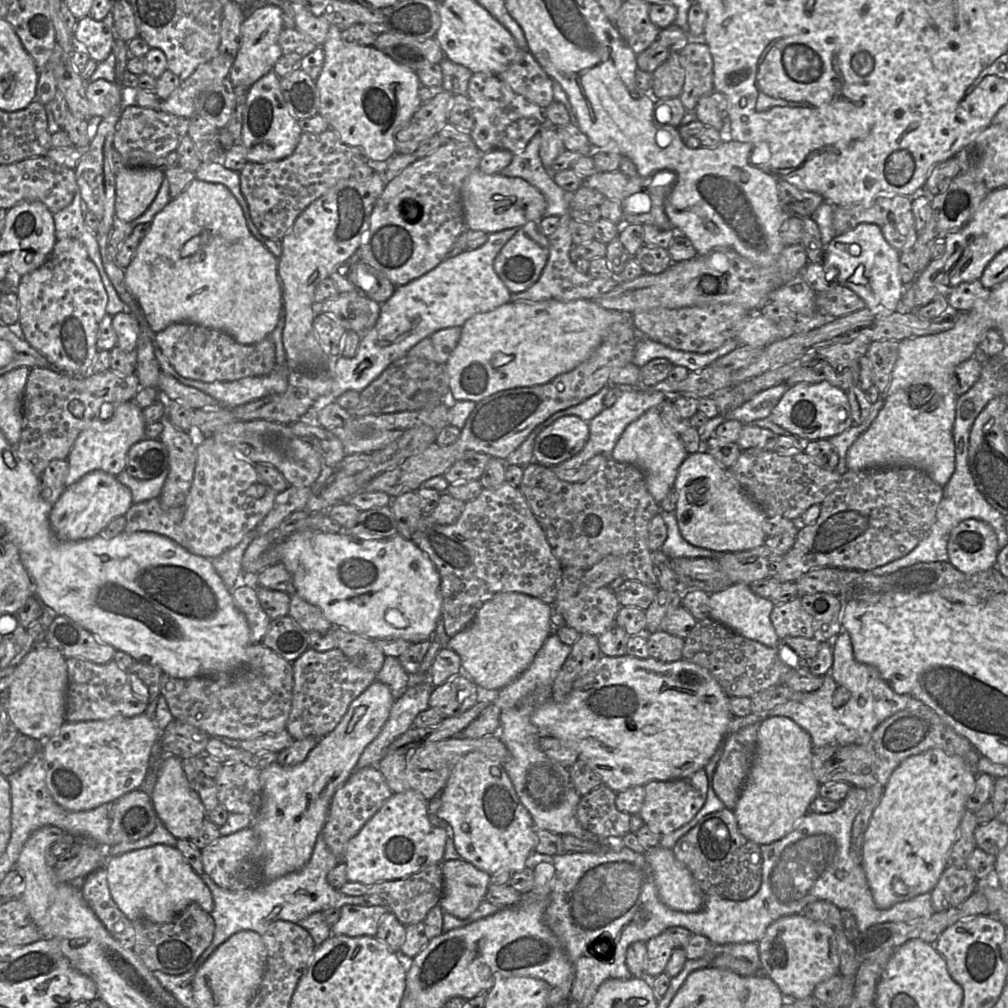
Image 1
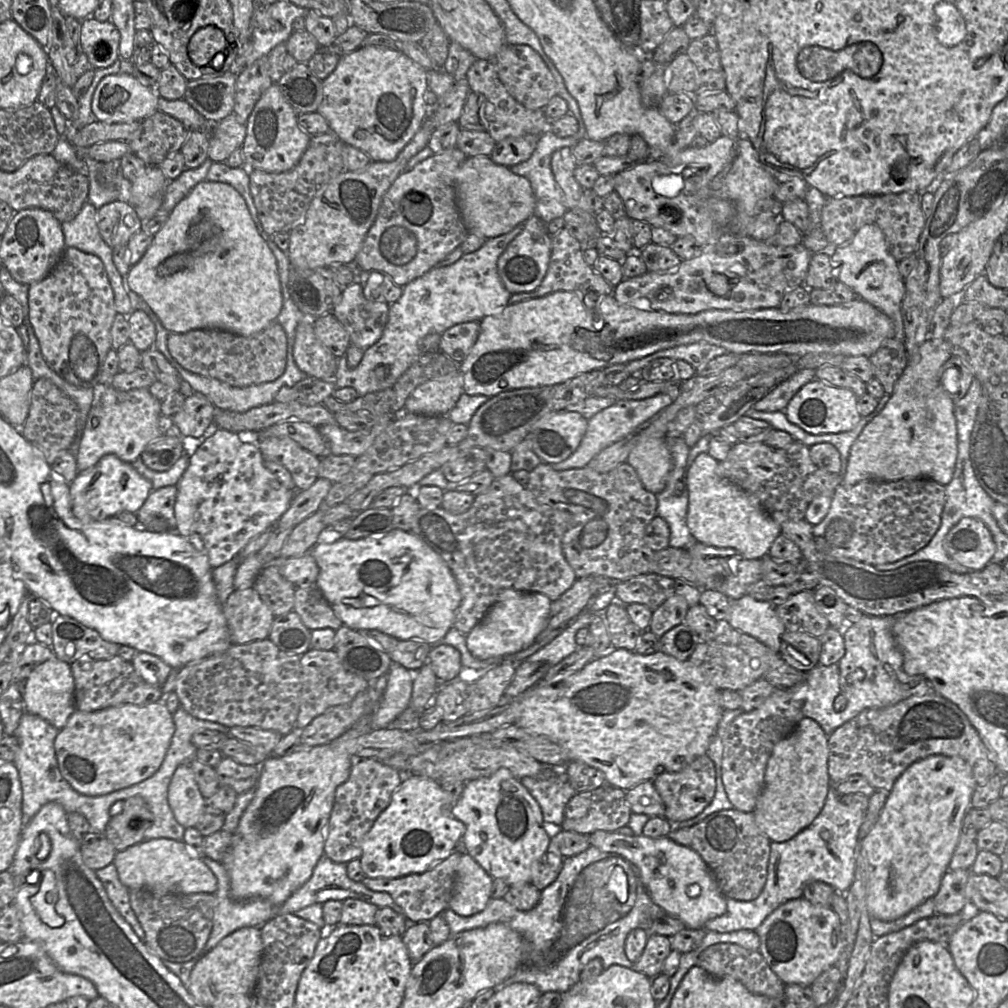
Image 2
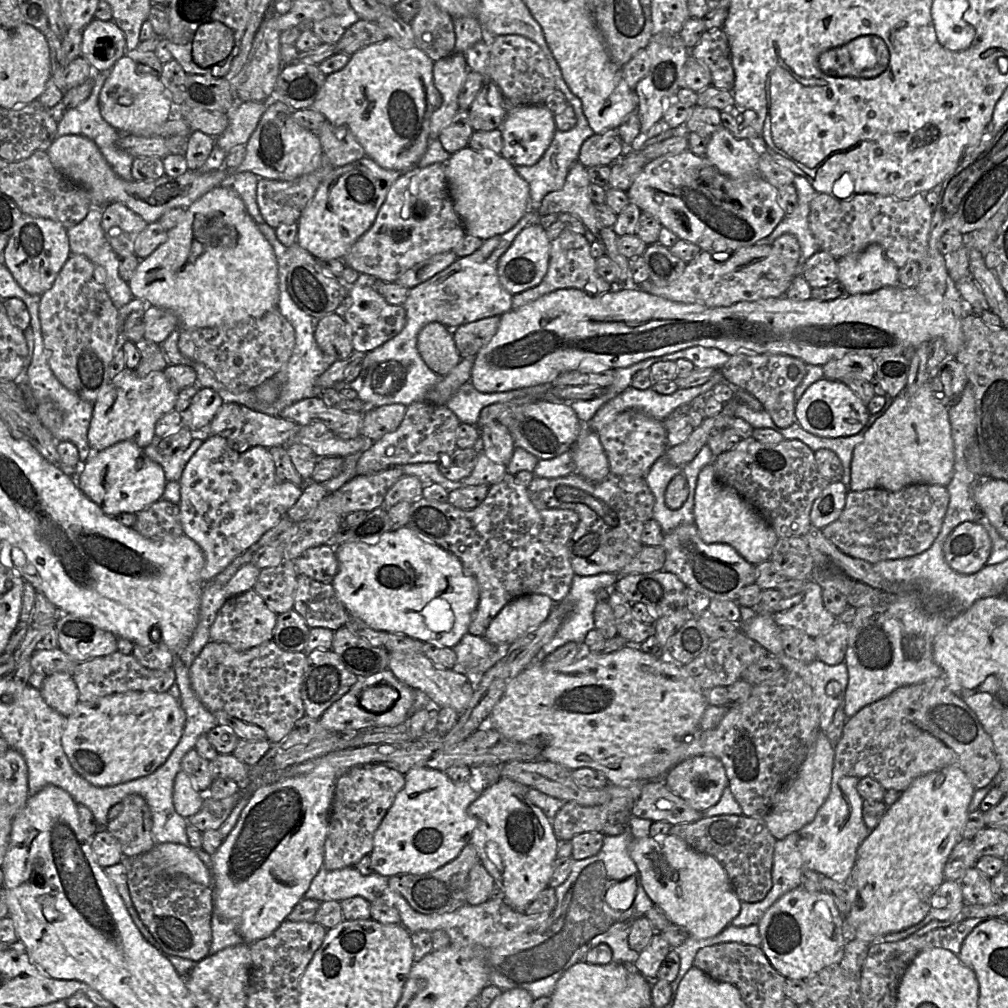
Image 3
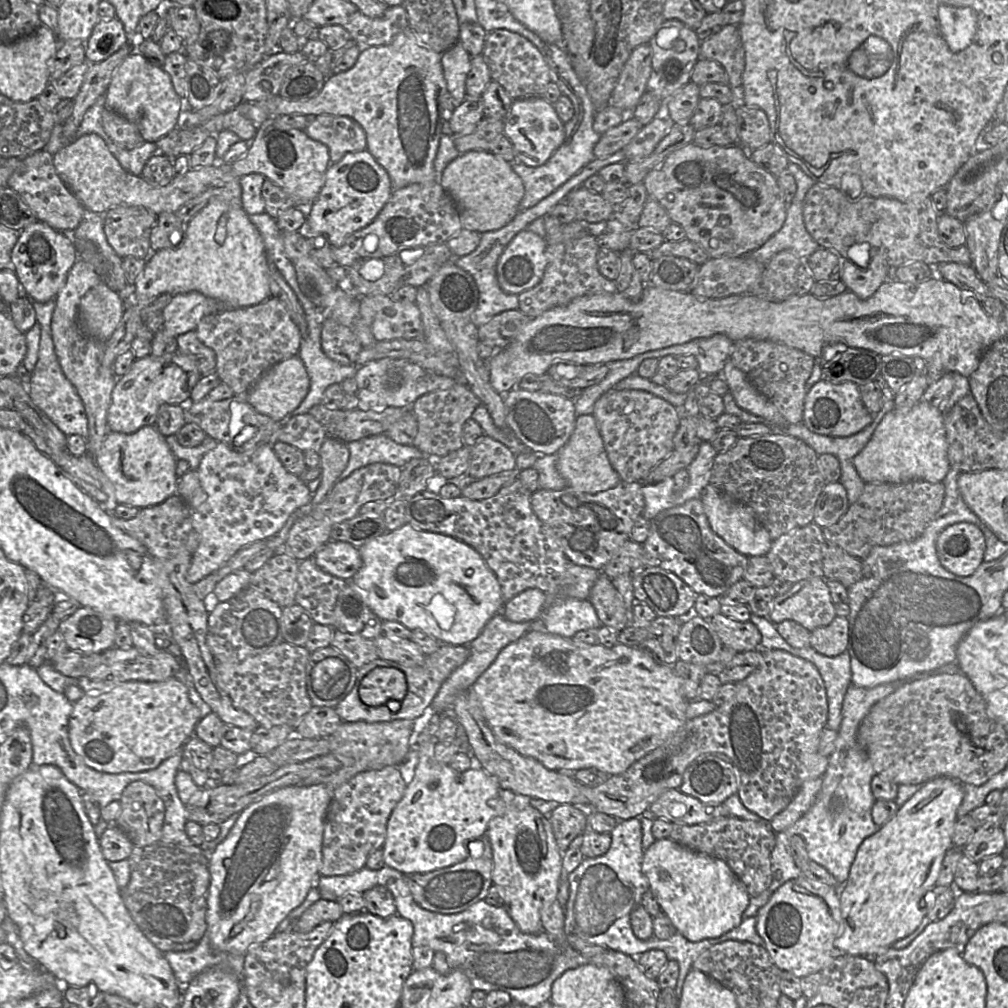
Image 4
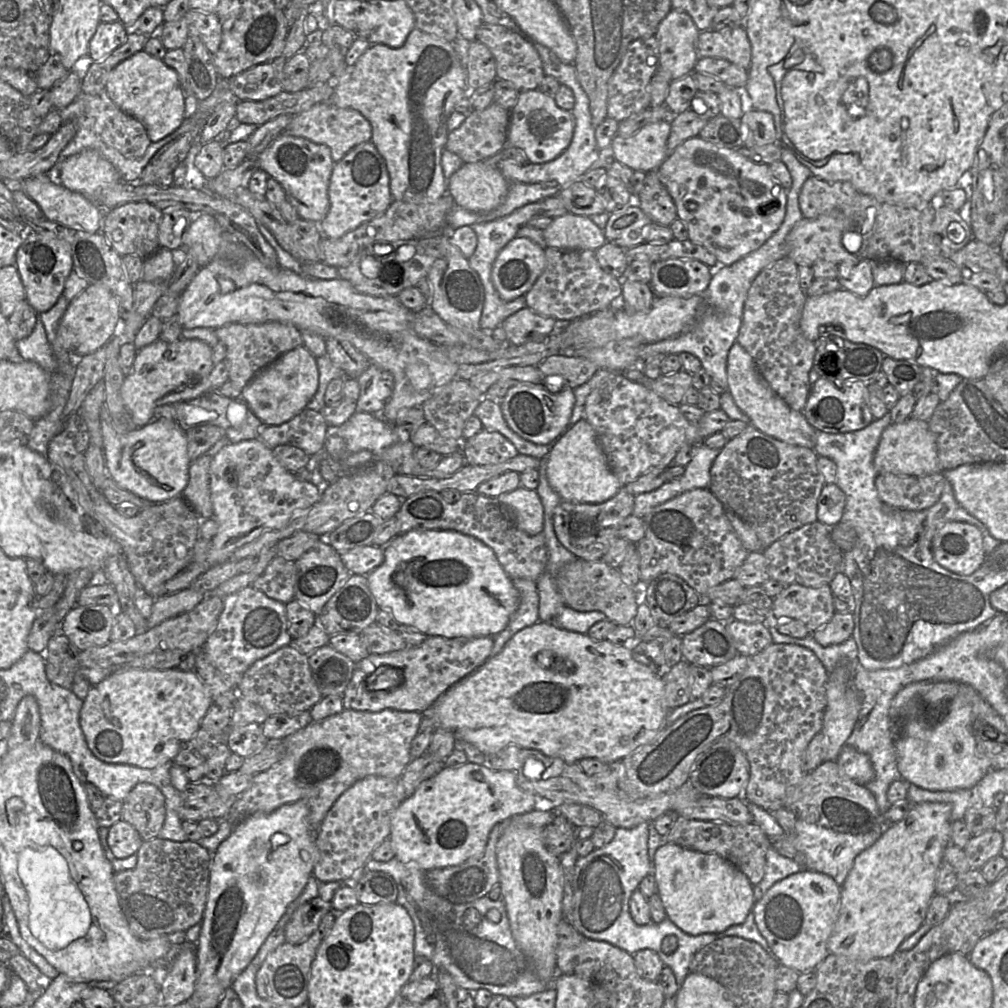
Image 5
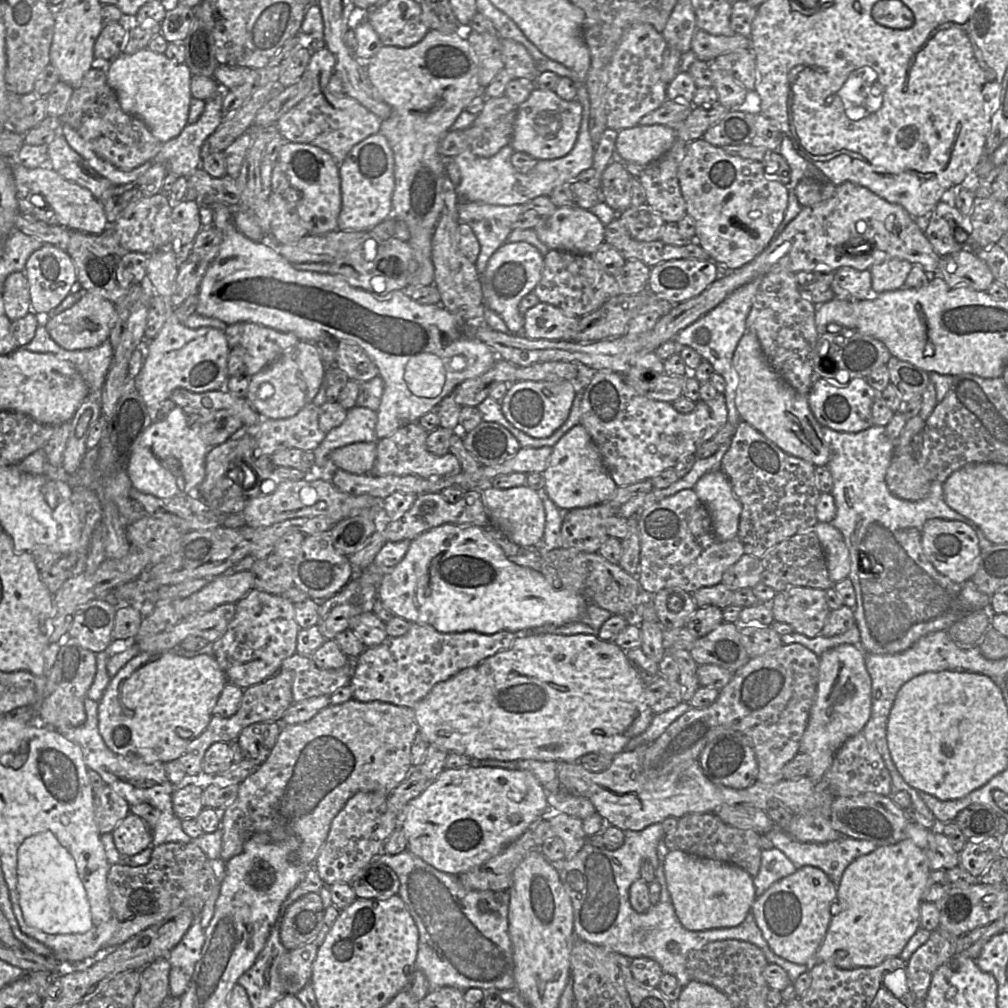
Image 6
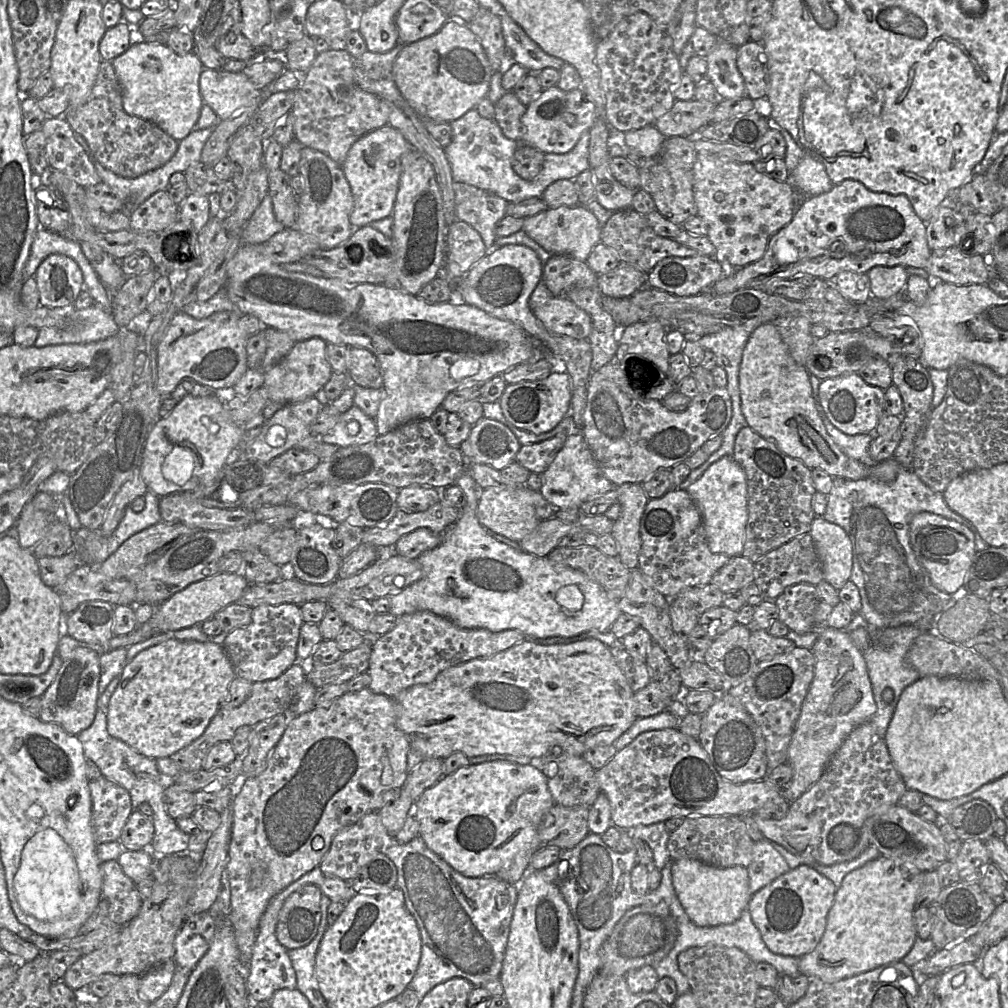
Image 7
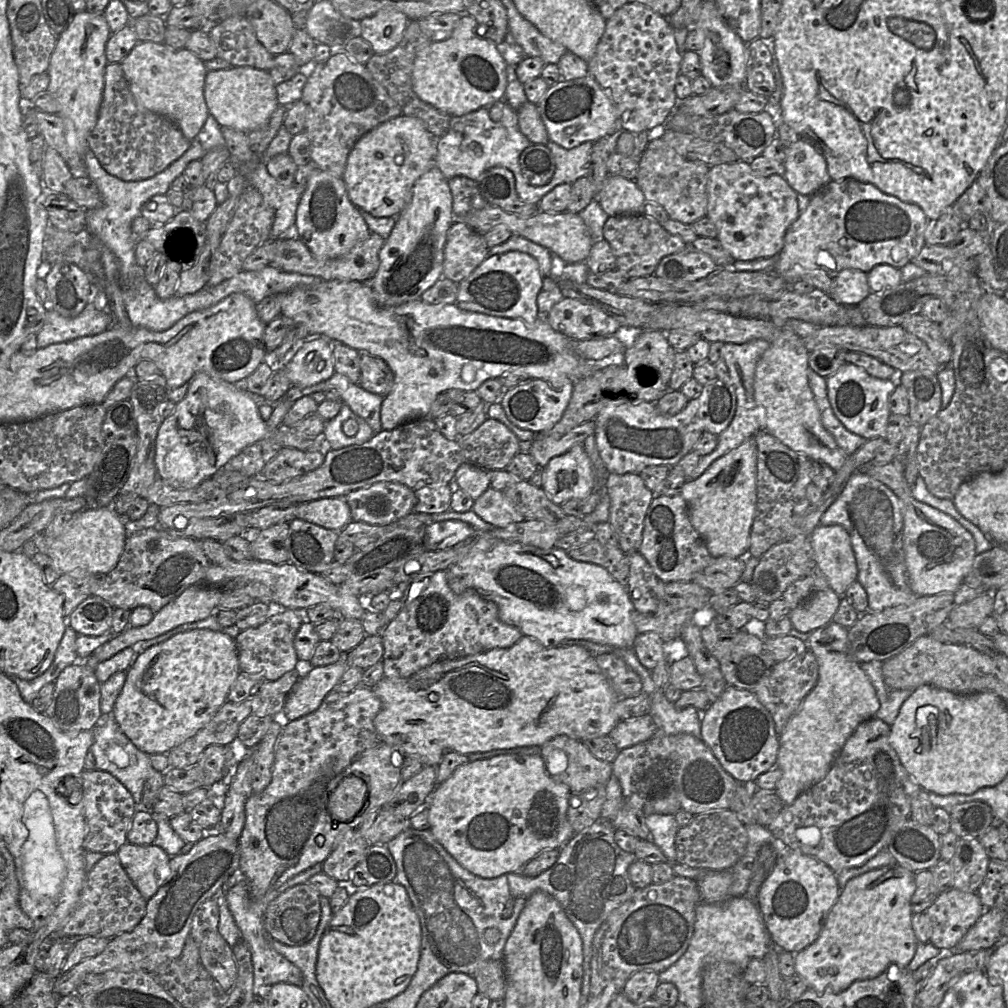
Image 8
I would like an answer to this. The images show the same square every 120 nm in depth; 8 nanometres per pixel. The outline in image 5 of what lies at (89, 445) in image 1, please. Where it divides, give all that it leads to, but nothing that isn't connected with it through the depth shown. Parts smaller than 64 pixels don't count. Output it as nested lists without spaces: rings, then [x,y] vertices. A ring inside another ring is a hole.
[[[179,338],[168,343],[157,339],[138,350],[132,369],[126,373],[121,397],[138,428],[148,424],[159,405],[197,398],[211,390],[209,375],[214,368],[212,348],[197,339]]]

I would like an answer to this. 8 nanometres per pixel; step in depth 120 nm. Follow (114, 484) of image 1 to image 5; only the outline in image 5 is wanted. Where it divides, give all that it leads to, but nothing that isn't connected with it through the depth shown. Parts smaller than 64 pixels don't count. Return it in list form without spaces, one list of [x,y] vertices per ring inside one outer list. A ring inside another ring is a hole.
[[[104,401],[100,410],[100,425],[106,471],[119,487],[153,504],[182,495],[189,481],[191,460],[186,432],[176,420],[160,419],[132,432],[120,433],[115,429]]]

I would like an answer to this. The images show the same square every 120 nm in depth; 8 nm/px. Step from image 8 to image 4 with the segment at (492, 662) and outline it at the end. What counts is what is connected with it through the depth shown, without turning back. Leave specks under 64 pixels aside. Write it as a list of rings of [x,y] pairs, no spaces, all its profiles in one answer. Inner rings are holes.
[[[529,630],[518,640],[503,648],[495,661],[481,674],[471,688],[482,706],[488,726],[499,742],[523,756],[536,759],[549,770],[568,773],[574,773],[582,768],[596,768],[608,775],[623,773],[635,761],[660,746],[684,725],[687,721],[686,710],[690,702],[682,693],[680,680],[673,667],[657,664],[638,647],[622,644],[613,647],[605,647],[599,643],[595,645],[576,644],[572,638],[539,630]]]

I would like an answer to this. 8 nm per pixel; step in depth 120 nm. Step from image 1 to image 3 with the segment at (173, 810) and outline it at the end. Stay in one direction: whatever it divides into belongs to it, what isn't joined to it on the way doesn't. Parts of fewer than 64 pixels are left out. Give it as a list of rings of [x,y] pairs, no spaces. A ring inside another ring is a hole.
[[[183,770],[175,777],[173,804],[176,812],[184,818],[195,815],[201,808],[204,795],[195,787],[191,777]]]

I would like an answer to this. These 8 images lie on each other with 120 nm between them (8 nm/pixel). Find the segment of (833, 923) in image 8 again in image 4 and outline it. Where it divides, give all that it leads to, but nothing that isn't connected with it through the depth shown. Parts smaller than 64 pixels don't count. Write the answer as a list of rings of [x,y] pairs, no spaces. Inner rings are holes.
[[[937,777],[931,779],[921,785],[919,790],[907,802],[905,802],[904,805],[899,807],[896,815],[890,821],[880,827],[873,835],[867,837],[861,843],[851,865],[848,879],[845,885],[840,887],[839,901],[842,917],[842,931],[834,941],[835,948],[850,955],[873,958],[892,947],[892,944],[897,940],[910,935],[919,926],[923,917],[927,915],[929,909],[932,907],[932,892],[935,885],[937,885],[942,861],[947,851],[953,846],[953,831],[958,819],[957,810],[962,803],[963,797],[964,789],[961,782],[948,777]]]

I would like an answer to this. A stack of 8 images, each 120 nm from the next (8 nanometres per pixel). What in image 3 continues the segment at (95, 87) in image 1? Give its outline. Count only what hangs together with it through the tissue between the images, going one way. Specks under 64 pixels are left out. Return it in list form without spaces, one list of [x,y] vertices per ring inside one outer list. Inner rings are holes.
[[[126,54],[115,62],[99,94],[99,107],[103,119],[121,134],[142,136],[142,131],[158,127],[173,114],[175,106],[160,78],[141,73],[133,59]]]

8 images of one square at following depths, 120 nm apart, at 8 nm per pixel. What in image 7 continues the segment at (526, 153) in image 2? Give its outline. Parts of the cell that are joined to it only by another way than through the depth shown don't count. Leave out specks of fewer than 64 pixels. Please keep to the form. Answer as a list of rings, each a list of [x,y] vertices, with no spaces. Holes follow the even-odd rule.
[[[557,87],[542,90],[528,106],[521,118],[520,144],[536,148],[544,154],[565,154],[571,151],[585,131],[596,119],[595,105],[588,100],[581,88],[563,91]]]

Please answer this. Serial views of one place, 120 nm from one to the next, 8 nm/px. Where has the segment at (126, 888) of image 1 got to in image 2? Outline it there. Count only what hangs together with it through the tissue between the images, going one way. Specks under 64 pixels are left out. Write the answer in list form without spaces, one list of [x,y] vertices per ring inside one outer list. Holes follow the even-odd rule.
[[[157,838],[117,851],[113,864],[121,883],[129,890],[146,889],[155,896],[167,894],[214,894],[217,880],[198,855],[182,840]]]

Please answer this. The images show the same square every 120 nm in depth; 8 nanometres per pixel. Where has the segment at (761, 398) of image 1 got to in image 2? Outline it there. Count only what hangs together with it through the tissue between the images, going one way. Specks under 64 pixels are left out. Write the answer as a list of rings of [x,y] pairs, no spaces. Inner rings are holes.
[[[802,369],[786,381],[774,387],[761,400],[753,406],[762,412],[783,411],[793,396],[807,383],[815,379],[814,369]]]

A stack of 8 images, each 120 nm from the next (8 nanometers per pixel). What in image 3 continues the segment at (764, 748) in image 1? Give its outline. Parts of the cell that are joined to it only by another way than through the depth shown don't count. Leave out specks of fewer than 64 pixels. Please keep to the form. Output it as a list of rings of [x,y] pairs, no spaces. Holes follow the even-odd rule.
[[[820,730],[805,759],[794,775],[777,792],[769,812],[764,817],[768,830],[776,840],[784,839],[789,834],[800,830],[815,818],[831,788],[834,755],[834,746]]]

